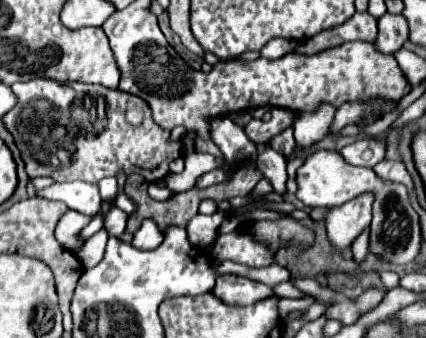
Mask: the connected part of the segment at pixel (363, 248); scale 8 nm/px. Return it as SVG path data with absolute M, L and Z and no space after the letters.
M366 227L358 237L356 237L356 243L352 245L352 251L354 251L354 257L356 261L362 261L368 253L368 233L370 233L370 227Z

